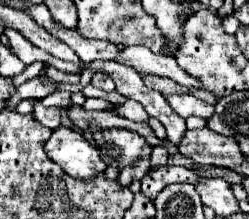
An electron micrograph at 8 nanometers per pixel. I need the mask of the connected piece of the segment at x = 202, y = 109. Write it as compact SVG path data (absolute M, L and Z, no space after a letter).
M177 94L177 96L169 96L167 98L169 106L181 116L181 118L189 118L189 116L199 116L203 120L209 120L215 112L215 106L213 104L207 104L191 94Z

